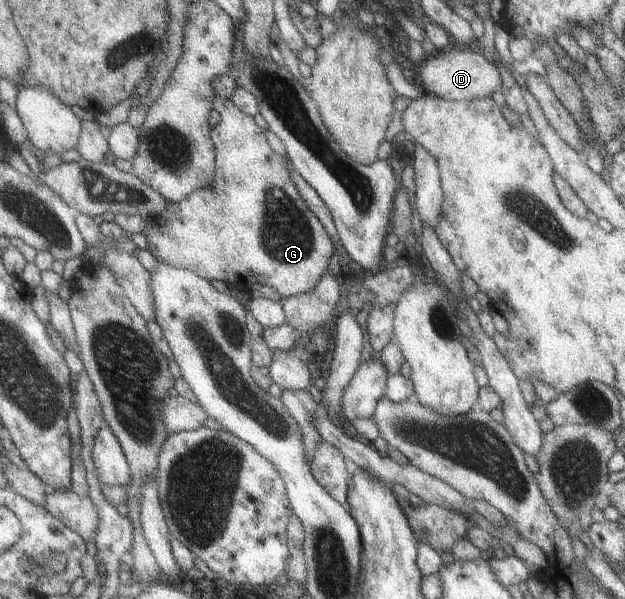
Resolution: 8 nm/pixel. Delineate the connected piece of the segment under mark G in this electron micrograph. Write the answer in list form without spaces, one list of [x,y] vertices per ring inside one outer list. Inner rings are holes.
[[[217,98],[214,100],[214,108],[218,110],[220,114],[220,121],[217,126],[213,128],[213,145],[216,149],[216,167],[214,168],[214,178],[210,182],[208,191],[196,191],[187,196],[185,199],[180,200],[180,202],[170,203],[168,210],[162,214],[162,216],[156,217],[155,219],[148,219],[148,232],[145,232],[145,236],[149,241],[150,252],[162,262],[166,264],[172,264],[172,266],[177,266],[178,268],[183,268],[186,270],[192,270],[192,272],[197,272],[198,276],[205,278],[206,280],[217,280],[217,281],[227,281],[230,282],[232,279],[241,278],[249,284],[250,286],[254,284],[266,284],[270,286],[280,294],[282,299],[296,296],[297,294],[304,294],[305,292],[310,292],[314,290],[314,286],[318,284],[318,281],[328,270],[328,265],[330,264],[330,256],[334,254],[334,244],[326,232],[326,228],[322,226],[318,217],[306,206],[296,184],[292,182],[290,178],[290,170],[293,169],[292,164],[284,162],[282,156],[278,156],[272,146],[268,144],[266,136],[264,136],[264,130],[256,124],[254,118],[242,112],[241,109],[237,107],[229,98]]]

